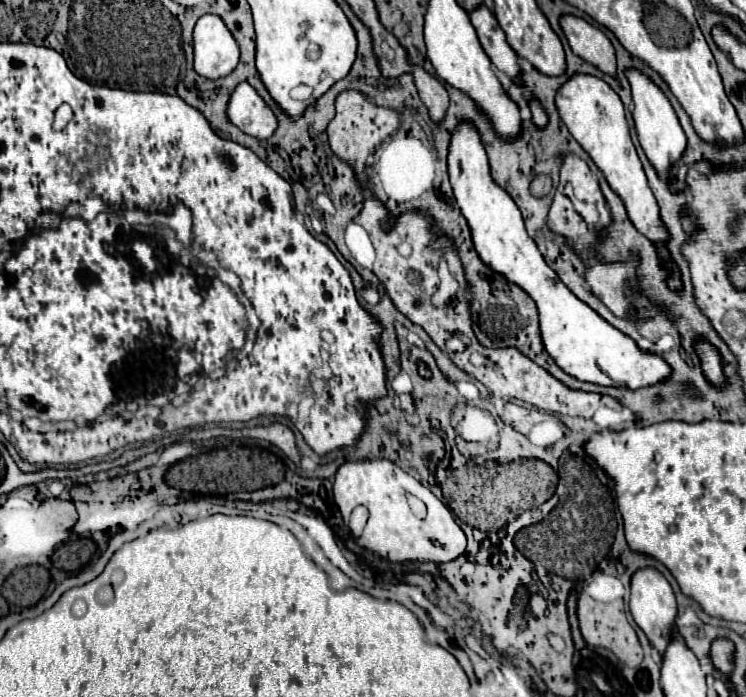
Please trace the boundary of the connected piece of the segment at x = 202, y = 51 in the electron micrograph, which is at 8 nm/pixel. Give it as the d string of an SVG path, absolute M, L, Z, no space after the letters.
M217 15L199 17L193 29L193 53L197 75L209 81L227 77L239 63L237 41Z

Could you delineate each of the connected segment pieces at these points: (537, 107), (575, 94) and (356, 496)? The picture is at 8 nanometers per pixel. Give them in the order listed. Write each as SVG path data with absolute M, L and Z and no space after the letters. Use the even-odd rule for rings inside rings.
M531 99L531 101L529 101L529 111L531 111L531 123L533 123L537 129L545 129L547 123L549 123L549 117L547 117L541 101Z
M573 75L557 93L555 97L559 115L563 119L563 123L567 125L569 133L577 139L577 143L589 153L589 157L593 159L593 163L601 169L601 173L605 175L609 187L623 199L625 211L629 221L635 225L635 229L645 235L657 249L657 257L661 267L669 269L667 275L667 287L671 291L681 291L683 289L683 281L681 281L681 273L677 269L677 265L671 261L667 247L669 241L669 231L663 225L661 217L659 217L659 205L657 199L647 183L645 171L641 167L641 161L637 157L635 145L631 141L629 135L629 125L625 119L625 109L623 103L619 99L619 95L601 79L593 77L593 75Z
M363 459L363 461L347 461L343 463L333 481L333 497L335 503L347 521L353 507L365 505L369 509L369 519L363 535L357 539L361 547L371 549L373 553L389 559L393 563L403 561L435 561L445 563L453 561L465 551L465 533L453 519L449 507L439 501L427 487L423 487L415 477L397 467L387 459ZM409 495L421 499L427 507L427 515L423 519L415 517L409 507Z

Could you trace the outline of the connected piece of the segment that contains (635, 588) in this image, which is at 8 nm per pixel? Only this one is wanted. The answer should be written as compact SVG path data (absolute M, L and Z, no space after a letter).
M645 567L633 573L631 577L631 599L629 609L635 619L635 623L645 631L649 641L659 649L659 653L665 651L665 645L669 643L669 633L675 627L675 615L677 615L677 603L673 589L669 581L653 567Z

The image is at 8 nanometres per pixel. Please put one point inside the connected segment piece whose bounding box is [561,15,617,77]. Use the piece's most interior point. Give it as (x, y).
(594, 47)

